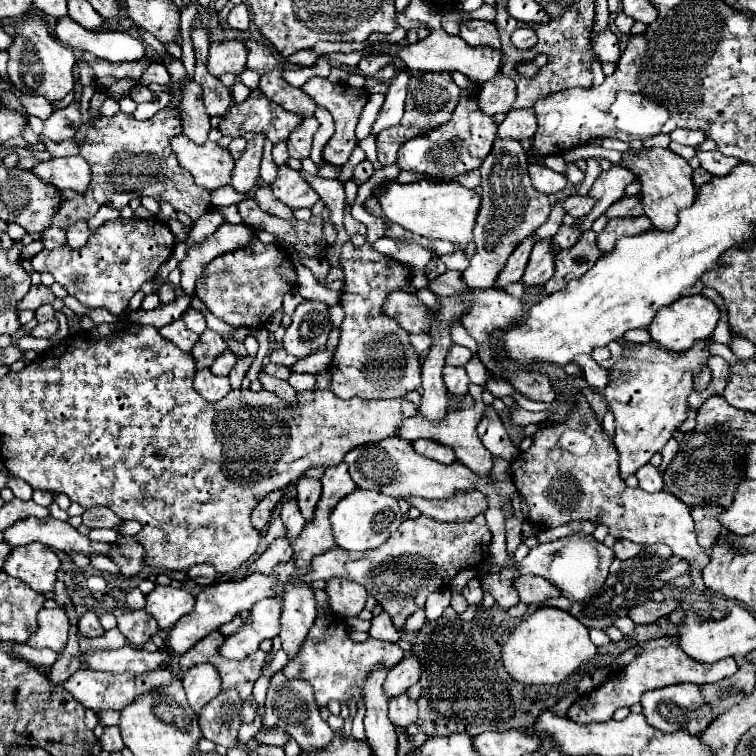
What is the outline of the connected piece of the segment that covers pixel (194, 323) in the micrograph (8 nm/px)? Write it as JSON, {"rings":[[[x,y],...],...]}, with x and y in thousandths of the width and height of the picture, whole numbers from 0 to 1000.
{"rings":[[[247,409],[245,414],[242,414],[242,419],[239,419],[242,425],[245,425],[245,430],[247,430],[247,435],[253,435],[253,438],[258,438],[258,440],[269,440],[271,435],[274,435],[274,425],[271,425],[271,417],[266,414],[266,411],[261,411],[261,409]]]}

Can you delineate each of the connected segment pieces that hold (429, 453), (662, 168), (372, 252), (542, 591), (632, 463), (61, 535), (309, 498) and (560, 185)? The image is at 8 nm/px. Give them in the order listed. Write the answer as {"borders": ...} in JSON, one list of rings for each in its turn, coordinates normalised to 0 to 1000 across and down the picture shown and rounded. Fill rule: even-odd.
{"borders":[[[[552,581],[546,583],[546,591],[554,602],[560,604],[567,604],[567,607],[575,607],[581,612],[589,612],[589,615],[597,615],[604,604],[602,604],[602,597],[586,586],[575,586],[570,581]]],[[[853,197],[848,202],[829,202],[821,213],[829,224],[840,226],[848,239],[848,261],[853,284],[874,306],[888,306],[896,298],[896,279],[914,274],[922,263],[922,247],[917,245],[917,224],[911,216],[885,197]]],[[[464,319],[454,324],[451,353],[456,361],[456,380],[451,382],[451,406],[456,422],[451,430],[451,448],[435,483],[438,517],[448,525],[478,528],[522,528],[557,509],[557,470],[541,451],[541,443],[520,419],[507,411],[509,393],[517,385],[533,385],[546,372],[544,353],[517,343],[488,321],[470,329]]],[[[689,761],[681,766],[681,776],[687,782],[687,790],[692,798],[708,798],[716,800],[721,792],[729,790],[742,790],[737,776],[729,776],[729,771],[718,763],[708,763],[708,761]]],[[[933,451],[919,454],[914,462],[903,464],[898,475],[890,475],[882,464],[874,464],[864,456],[845,456],[843,464],[824,462],[824,472],[808,485],[806,507],[798,517],[798,525],[806,536],[806,541],[813,549],[813,583],[821,604],[821,631],[829,634],[837,628],[848,615],[853,615],[866,599],[877,594],[877,589],[888,581],[893,567],[909,554],[909,525],[917,517],[917,496],[927,488],[927,483],[935,478],[938,467],[933,464]]],[[[70,684],[62,687],[30,687],[7,702],[9,718],[17,724],[38,721],[38,718],[57,718],[67,726],[78,726],[83,731],[110,731],[112,737],[120,734],[144,734],[155,718],[134,718],[120,716],[115,708],[104,705],[91,692],[75,689]]],[[[398,631],[393,636],[393,663],[396,663],[396,673],[403,689],[411,689],[417,684],[417,671],[422,660],[425,660],[425,636]]],[[[702,216],[700,218],[700,231],[705,239],[705,247],[718,253],[718,255],[737,255],[750,247],[750,234],[745,229],[737,229],[716,216]]]]}

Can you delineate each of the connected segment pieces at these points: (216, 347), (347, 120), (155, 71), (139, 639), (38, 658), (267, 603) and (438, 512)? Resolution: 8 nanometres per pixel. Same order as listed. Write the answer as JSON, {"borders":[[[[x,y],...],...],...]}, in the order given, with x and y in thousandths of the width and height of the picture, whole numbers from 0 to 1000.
{"borders":[[[[274,435],[274,438],[266,443],[263,454],[253,462],[253,470],[255,470],[261,485],[279,485],[282,478],[284,478],[292,467],[298,467],[300,462],[303,462],[303,454],[300,454],[290,440]]],[[[414,102],[401,112],[401,120],[406,120],[406,126],[411,126],[417,131],[417,136],[427,144],[433,144],[440,157],[443,157],[443,179],[435,184],[435,189],[427,197],[427,210],[438,218],[456,218],[467,202],[467,197],[472,194],[475,184],[470,179],[470,168],[475,163],[478,147],[485,136],[485,120],[483,118],[470,118],[464,112],[440,112],[435,104],[425,104],[425,102]]],[[[200,83],[197,86],[197,91],[189,97],[189,107],[187,110],[192,110],[192,112],[197,112],[197,110],[210,110],[210,112],[224,112],[226,110],[226,102],[224,102],[224,94],[221,94],[221,89],[216,86],[216,83]]],[[[189,806],[157,813],[155,816],[155,829],[171,845],[171,851],[179,858],[189,858],[189,853],[197,851],[200,843],[210,835],[205,819],[200,819]]],[[[20,851],[17,853],[17,864],[25,866],[28,872],[36,872],[49,885],[65,885],[65,882],[70,882],[73,872],[78,869],[75,861],[67,861],[67,858],[46,858],[46,856],[36,853],[36,851]]],[[[353,790],[337,798],[337,803],[332,806],[332,816],[313,832],[313,837],[300,843],[300,851],[295,851],[290,864],[300,872],[313,874],[337,864],[347,848],[369,840],[372,806],[372,790]]],[[[623,649],[623,655],[607,655],[607,660],[544,660],[541,665],[552,671],[562,684],[586,692],[615,692],[644,676],[644,657],[636,649]]]]}

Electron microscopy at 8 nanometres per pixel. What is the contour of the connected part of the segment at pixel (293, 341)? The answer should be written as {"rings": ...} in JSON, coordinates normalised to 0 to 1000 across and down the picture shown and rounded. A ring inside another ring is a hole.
{"rings":[[[401,398],[374,446],[377,464],[393,475],[401,475],[433,454],[435,438],[438,425],[433,417],[433,403],[425,398]]]}

